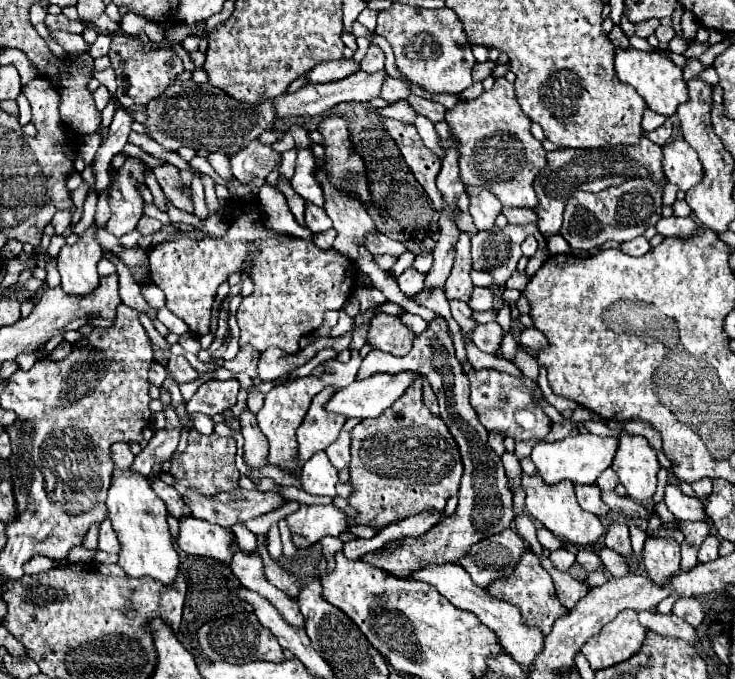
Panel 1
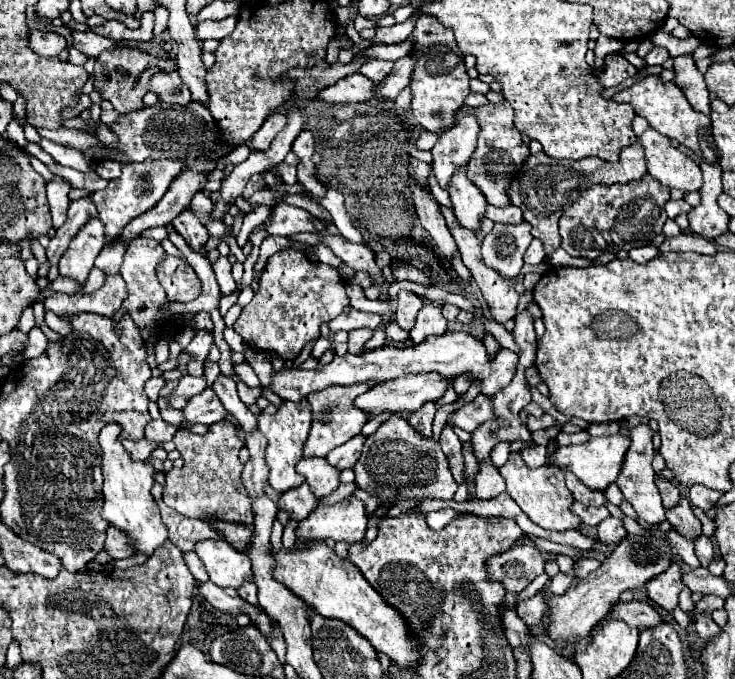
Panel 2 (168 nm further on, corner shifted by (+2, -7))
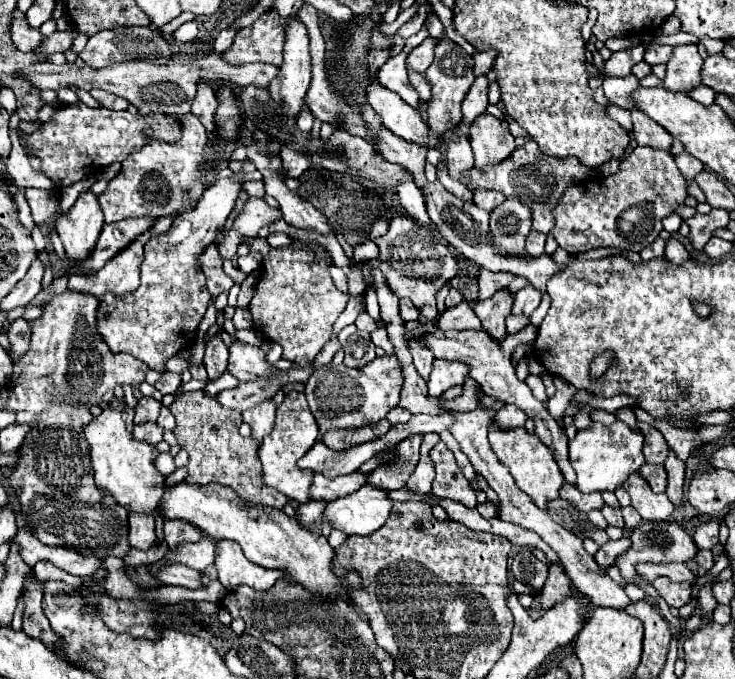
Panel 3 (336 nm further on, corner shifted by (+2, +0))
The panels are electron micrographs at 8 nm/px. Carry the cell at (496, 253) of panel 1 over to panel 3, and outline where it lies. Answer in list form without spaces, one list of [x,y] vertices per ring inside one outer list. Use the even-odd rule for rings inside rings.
[[[507,199],[503,205],[491,211],[491,241],[493,245],[519,257],[525,253],[525,237],[531,231],[531,209],[517,201]]]

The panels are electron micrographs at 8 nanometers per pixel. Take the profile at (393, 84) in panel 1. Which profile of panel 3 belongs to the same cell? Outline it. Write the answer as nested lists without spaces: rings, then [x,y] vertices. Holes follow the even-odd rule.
[[[409,71],[409,83],[415,87],[415,91],[419,93],[419,97],[421,97],[423,101],[427,101],[427,97],[431,97],[431,85],[429,85],[427,79],[423,77],[423,73]]]

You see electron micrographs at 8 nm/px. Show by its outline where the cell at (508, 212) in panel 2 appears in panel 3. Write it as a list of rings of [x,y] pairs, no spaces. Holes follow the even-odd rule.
[[[475,191],[475,205],[485,209],[485,211],[493,211],[495,207],[499,207],[505,201],[503,193],[499,191]]]

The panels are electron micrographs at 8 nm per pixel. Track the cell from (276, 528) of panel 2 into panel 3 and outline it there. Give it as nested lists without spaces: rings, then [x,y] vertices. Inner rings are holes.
[[[191,391],[179,395],[171,405],[171,413],[177,419],[177,427],[173,429],[179,447],[189,453],[187,463],[187,477],[189,483],[221,483],[231,487],[243,501],[249,505],[263,505],[263,507],[277,507],[283,509],[287,505],[287,497],[263,483],[261,477],[261,461],[257,457],[259,443],[251,437],[239,435],[241,415],[223,409],[215,397],[203,391]]]

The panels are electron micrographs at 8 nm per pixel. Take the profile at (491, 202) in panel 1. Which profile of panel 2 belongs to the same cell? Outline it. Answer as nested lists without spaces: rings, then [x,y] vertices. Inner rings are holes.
[[[465,166],[455,172],[455,176],[451,178],[451,188],[447,188],[451,202],[453,202],[453,212],[457,216],[457,220],[477,232],[479,230],[479,216],[485,214],[487,208],[487,200],[485,196],[479,192],[479,188],[467,178],[467,170]]]

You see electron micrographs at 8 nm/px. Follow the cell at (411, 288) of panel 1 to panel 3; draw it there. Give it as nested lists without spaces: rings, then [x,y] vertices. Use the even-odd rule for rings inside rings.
[[[403,297],[399,300],[400,315],[403,321],[406,323],[408,321],[413,321],[419,319],[419,309],[415,309],[415,306],[407,297]]]

